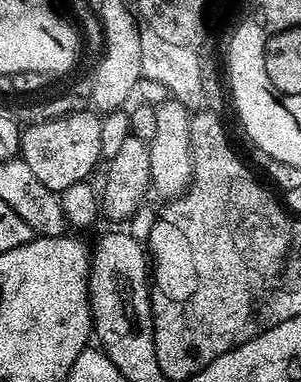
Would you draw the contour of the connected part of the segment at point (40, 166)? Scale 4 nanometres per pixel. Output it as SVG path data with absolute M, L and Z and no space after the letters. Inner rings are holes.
M95 111L69 113L61 118L49 119L48 122L26 126L22 130L19 139L21 160L29 163L29 168L33 171L33 175L37 175L37 179L41 179L41 183L45 183L45 187L49 187L57 195L62 194L64 189L73 187L73 183L87 181L90 178L90 173L95 169L95 164L100 163L102 158L101 129L101 117Z

